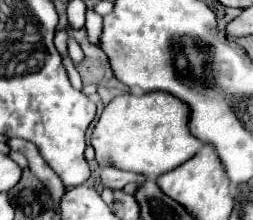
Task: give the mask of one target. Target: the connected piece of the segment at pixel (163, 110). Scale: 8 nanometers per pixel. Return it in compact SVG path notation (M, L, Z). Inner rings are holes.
M124 93L114 97L102 111L92 131L92 147L100 167L116 167L146 177L156 177L188 161L202 143L188 131L188 107L170 93L144 95Z

